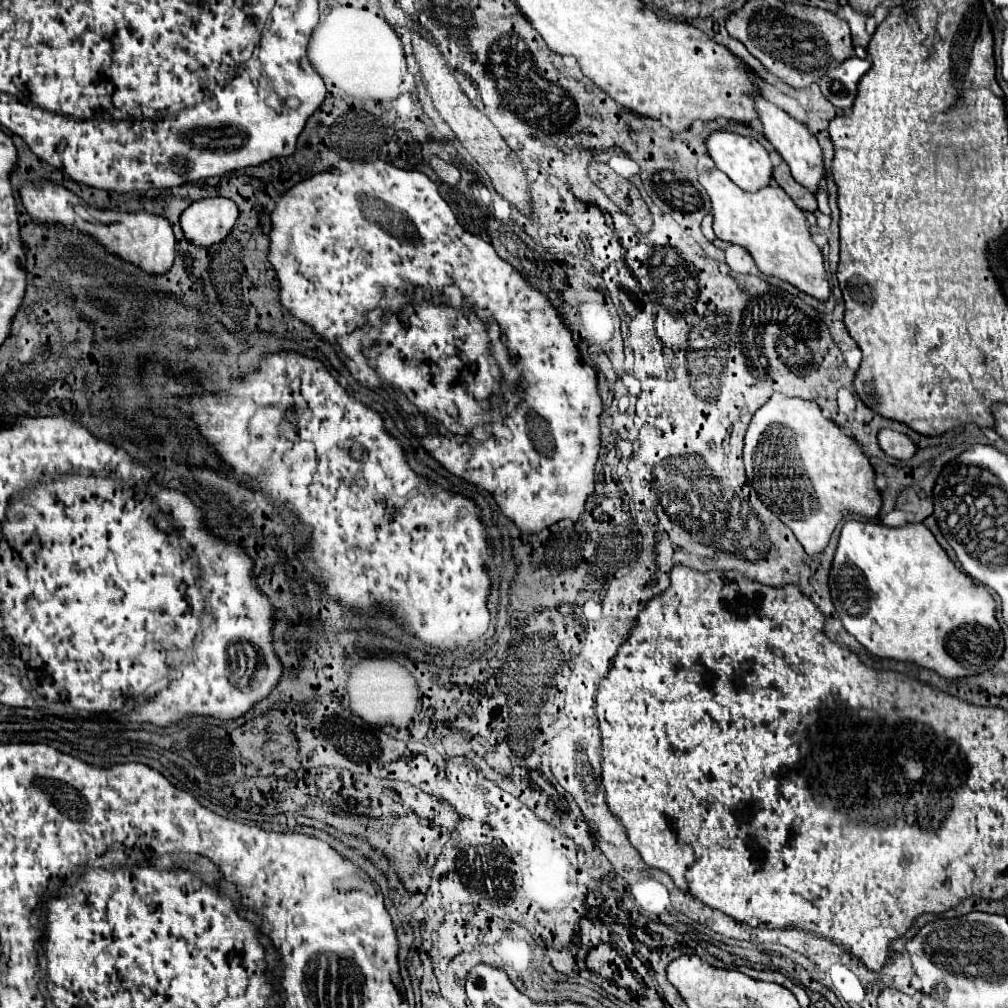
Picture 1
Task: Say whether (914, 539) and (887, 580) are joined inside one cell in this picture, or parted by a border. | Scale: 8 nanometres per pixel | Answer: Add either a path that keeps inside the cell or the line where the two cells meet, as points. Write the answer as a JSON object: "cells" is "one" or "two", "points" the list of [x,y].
{"cells":"one","points":[[910,555],[888,576]]}

